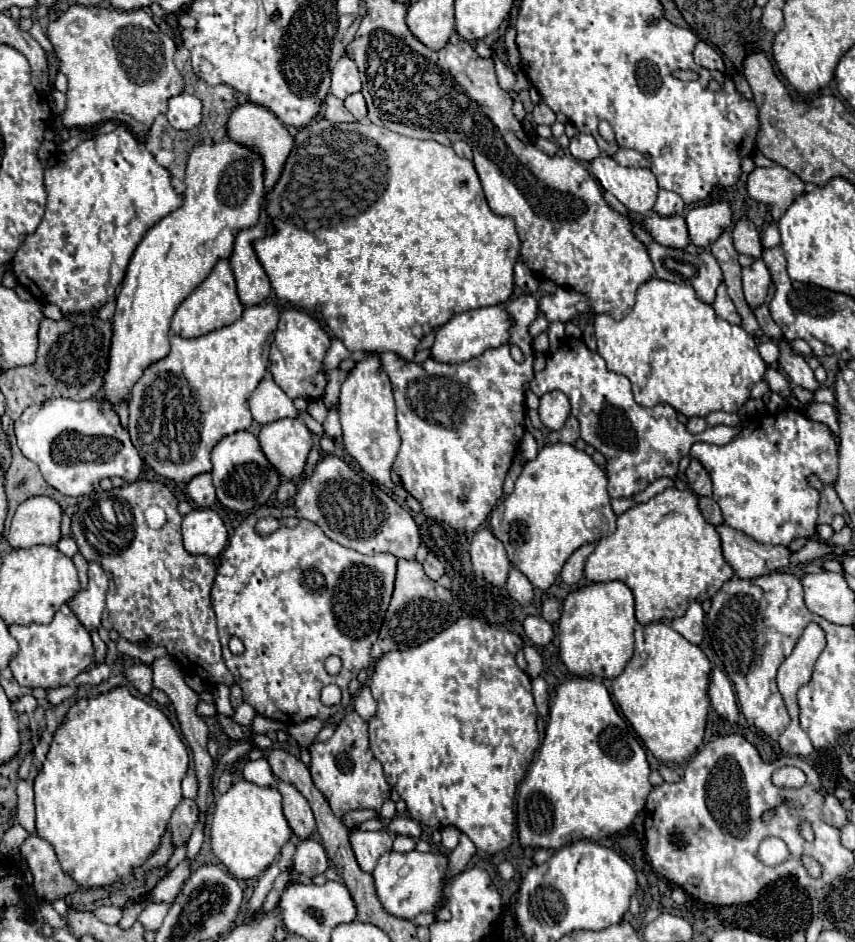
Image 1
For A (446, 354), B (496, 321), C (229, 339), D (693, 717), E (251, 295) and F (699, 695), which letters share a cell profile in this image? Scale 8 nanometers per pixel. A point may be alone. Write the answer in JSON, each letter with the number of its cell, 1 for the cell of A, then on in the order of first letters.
{"A":1,"B":1,"C":2,"D":3,"E":4,"F":3}

